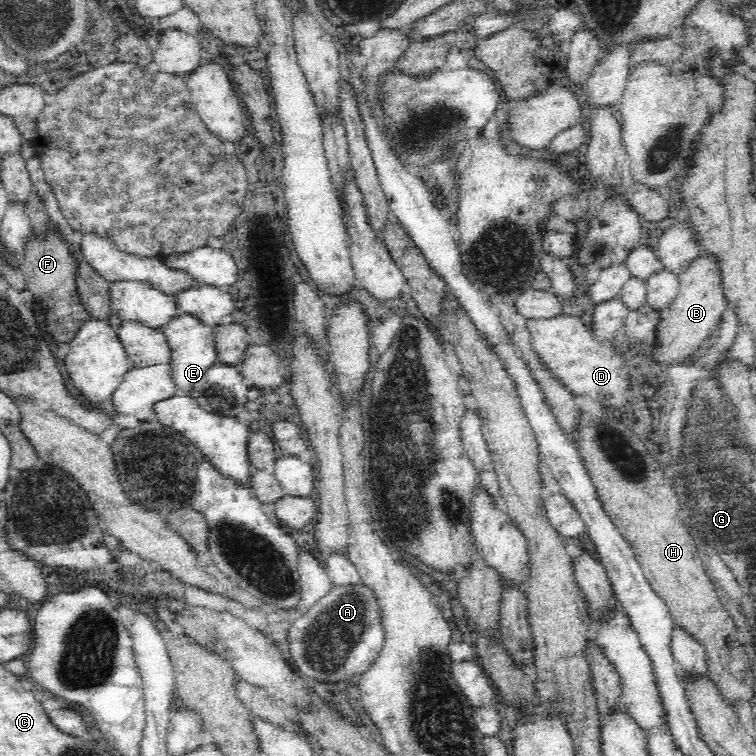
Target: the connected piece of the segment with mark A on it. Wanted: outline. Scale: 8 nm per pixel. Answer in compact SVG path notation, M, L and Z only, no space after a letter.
M344 583L332 586L330 591L320 600L302 612L298 620L292 620L292 626L287 632L287 645L290 663L299 674L320 682L340 682L350 680L356 674L364 674L372 668L373 662L380 656L386 642L385 617L383 607L375 588L366 583Z

